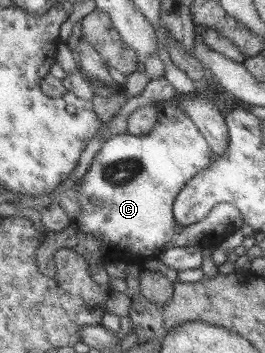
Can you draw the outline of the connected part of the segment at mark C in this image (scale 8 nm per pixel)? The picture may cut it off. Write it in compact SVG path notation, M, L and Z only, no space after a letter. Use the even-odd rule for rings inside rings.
M171 101L157 104L156 123L144 135L120 134L110 136L102 141L100 151L93 159L102 165L102 173L92 173L92 167L84 173L84 179L78 180L80 189L75 192L76 203L80 204L80 215L75 218L78 229L84 233L98 235L100 239L108 239L110 245L116 249L126 249L126 245L136 245L140 249L148 249L148 253L140 255L158 257L162 251L169 247L184 247L198 245L202 248L218 246L226 236L240 229L242 214L234 205L222 202L210 208L208 215L202 220L188 224L178 225L174 221L173 212L170 211L176 194L182 186L195 174L208 167L213 153L198 128L190 118ZM92 197L98 199L100 204L93 205Z

